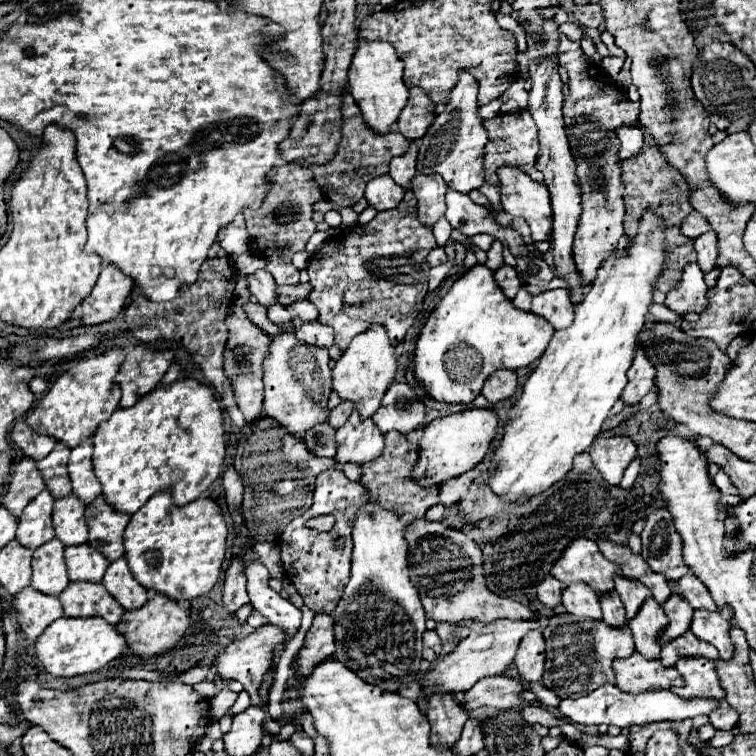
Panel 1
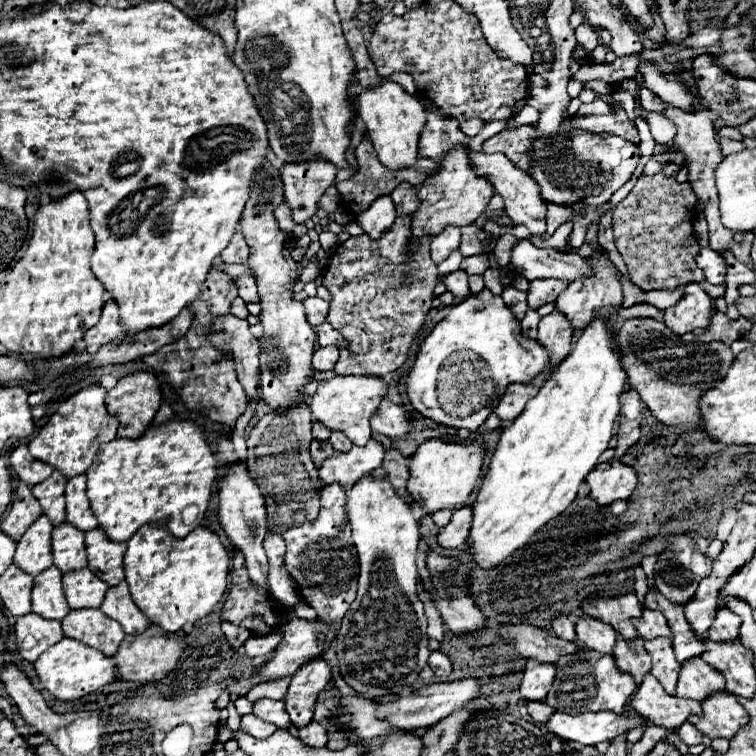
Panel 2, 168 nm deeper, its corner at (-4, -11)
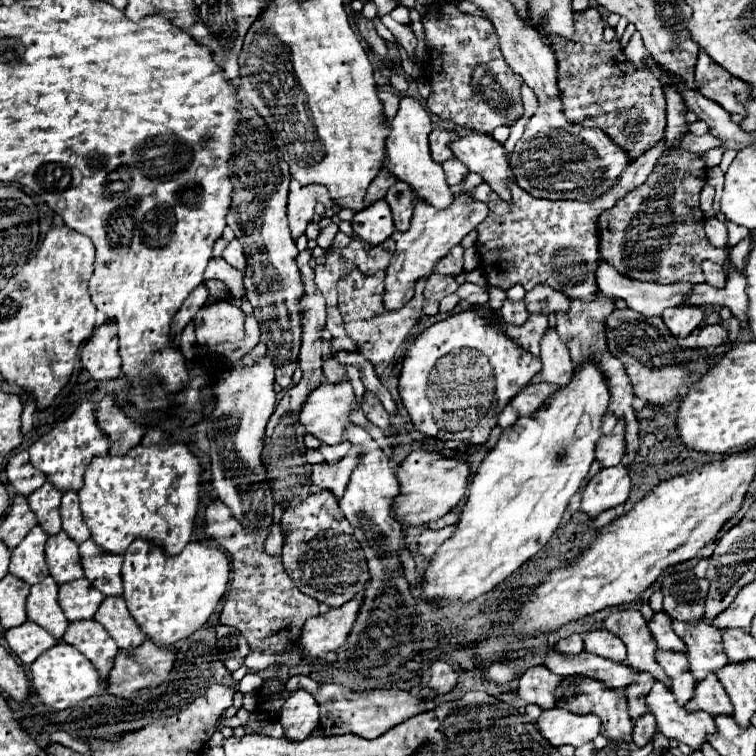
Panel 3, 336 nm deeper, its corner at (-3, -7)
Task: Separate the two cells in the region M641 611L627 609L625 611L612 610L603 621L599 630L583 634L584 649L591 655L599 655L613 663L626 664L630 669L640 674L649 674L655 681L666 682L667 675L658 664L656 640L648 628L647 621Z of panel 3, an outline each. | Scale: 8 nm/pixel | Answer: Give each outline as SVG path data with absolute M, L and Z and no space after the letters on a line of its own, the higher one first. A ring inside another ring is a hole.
M612 610L602 627L624 642L627 650L625 664L640 674L649 674L655 681L666 682L667 675L658 664L656 640L641 611Z
M605 627L583 634L584 649L591 655L599 655L613 663L625 664L627 650L624 642Z

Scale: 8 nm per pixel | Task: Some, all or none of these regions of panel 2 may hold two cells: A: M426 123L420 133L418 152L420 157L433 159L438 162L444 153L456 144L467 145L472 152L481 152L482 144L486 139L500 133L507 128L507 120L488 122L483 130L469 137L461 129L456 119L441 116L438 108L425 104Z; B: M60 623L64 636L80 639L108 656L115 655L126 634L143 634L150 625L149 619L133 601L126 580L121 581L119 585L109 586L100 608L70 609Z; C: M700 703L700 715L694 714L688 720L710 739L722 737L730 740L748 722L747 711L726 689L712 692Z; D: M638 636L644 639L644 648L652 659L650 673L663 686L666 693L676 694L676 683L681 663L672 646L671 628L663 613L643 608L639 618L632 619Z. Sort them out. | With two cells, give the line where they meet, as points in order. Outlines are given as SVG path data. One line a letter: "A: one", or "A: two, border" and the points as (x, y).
A: one
B: two, border (100, 607), (105, 614), (119, 624), (125, 634)
C: one
D: two, border (671, 638), (662, 635), (644, 640)

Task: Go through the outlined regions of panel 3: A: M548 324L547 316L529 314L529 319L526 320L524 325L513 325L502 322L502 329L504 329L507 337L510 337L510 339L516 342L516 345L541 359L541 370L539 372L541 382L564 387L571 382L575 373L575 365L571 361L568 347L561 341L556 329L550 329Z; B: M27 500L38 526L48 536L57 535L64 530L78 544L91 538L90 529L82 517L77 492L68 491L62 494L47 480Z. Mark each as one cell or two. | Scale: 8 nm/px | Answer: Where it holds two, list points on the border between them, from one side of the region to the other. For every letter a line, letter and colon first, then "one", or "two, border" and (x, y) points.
A: two, border (548, 327), (539, 342), (539, 356)
B: two, border (63, 494), (59, 505), (61, 529)

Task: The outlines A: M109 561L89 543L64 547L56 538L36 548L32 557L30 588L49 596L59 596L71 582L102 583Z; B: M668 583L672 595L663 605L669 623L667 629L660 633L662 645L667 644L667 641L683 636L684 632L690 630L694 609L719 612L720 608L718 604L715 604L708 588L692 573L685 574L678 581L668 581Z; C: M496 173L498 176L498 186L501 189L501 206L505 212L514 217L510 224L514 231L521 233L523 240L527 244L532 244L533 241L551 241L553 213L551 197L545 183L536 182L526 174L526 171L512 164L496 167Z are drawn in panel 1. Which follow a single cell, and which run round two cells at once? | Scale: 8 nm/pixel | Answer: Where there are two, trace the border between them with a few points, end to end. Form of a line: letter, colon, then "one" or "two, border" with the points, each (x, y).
A: two, border (64, 547), (63, 562), (69, 582)
B: two, border (672, 591), (674, 590), (679, 593), (694, 608)
C: two, border (514, 217), (519, 216), (526, 221), (532, 241)

